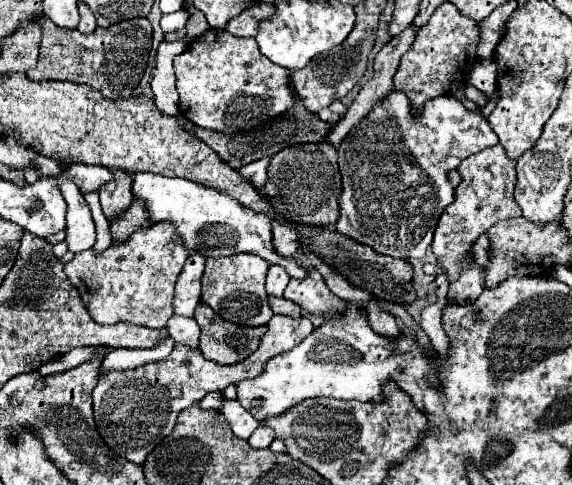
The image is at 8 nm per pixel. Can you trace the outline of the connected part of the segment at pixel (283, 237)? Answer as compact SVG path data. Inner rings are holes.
M276 222L272 226L272 236L274 250L278 250L278 254L282 254L284 258L290 258L294 252L298 252L298 232L292 226Z

